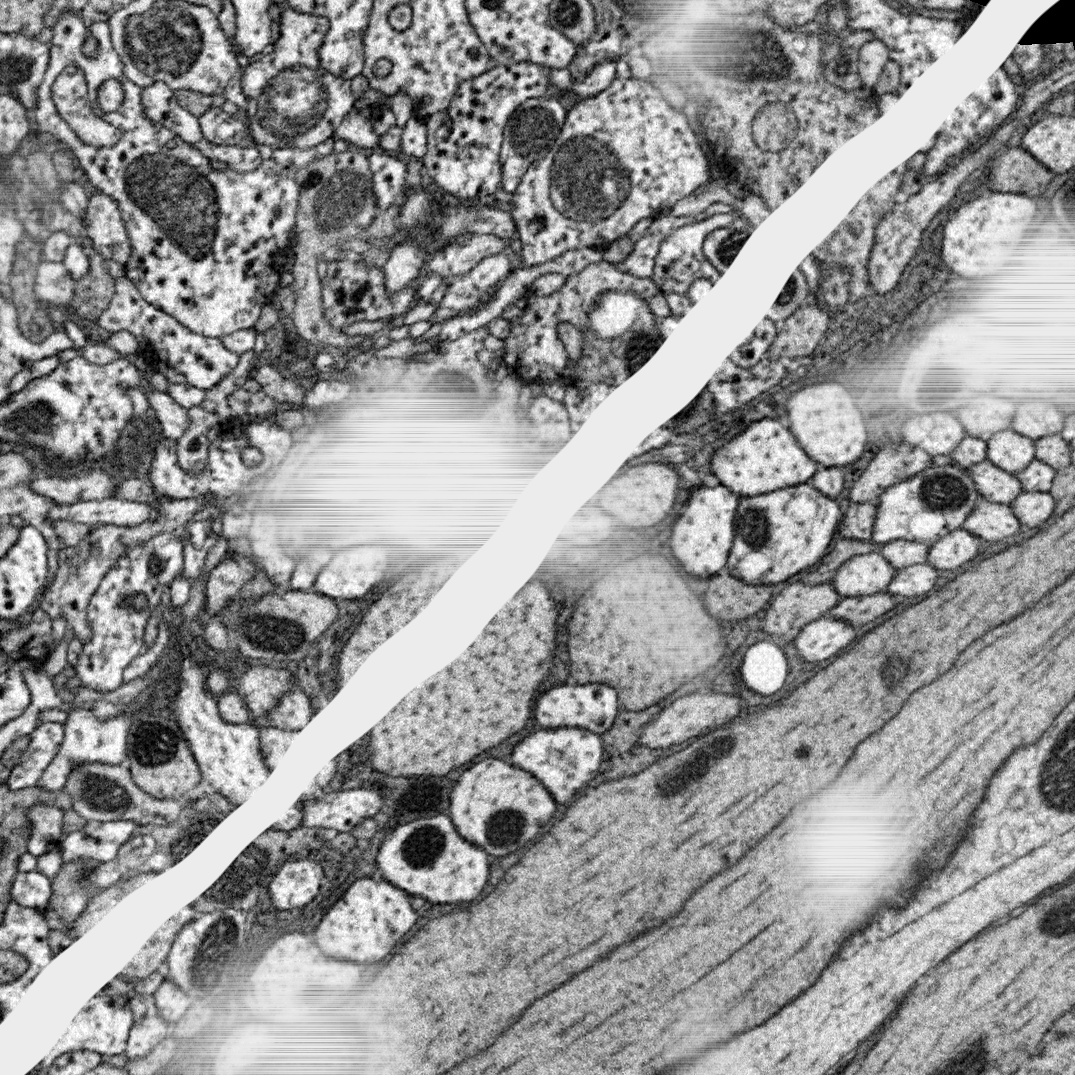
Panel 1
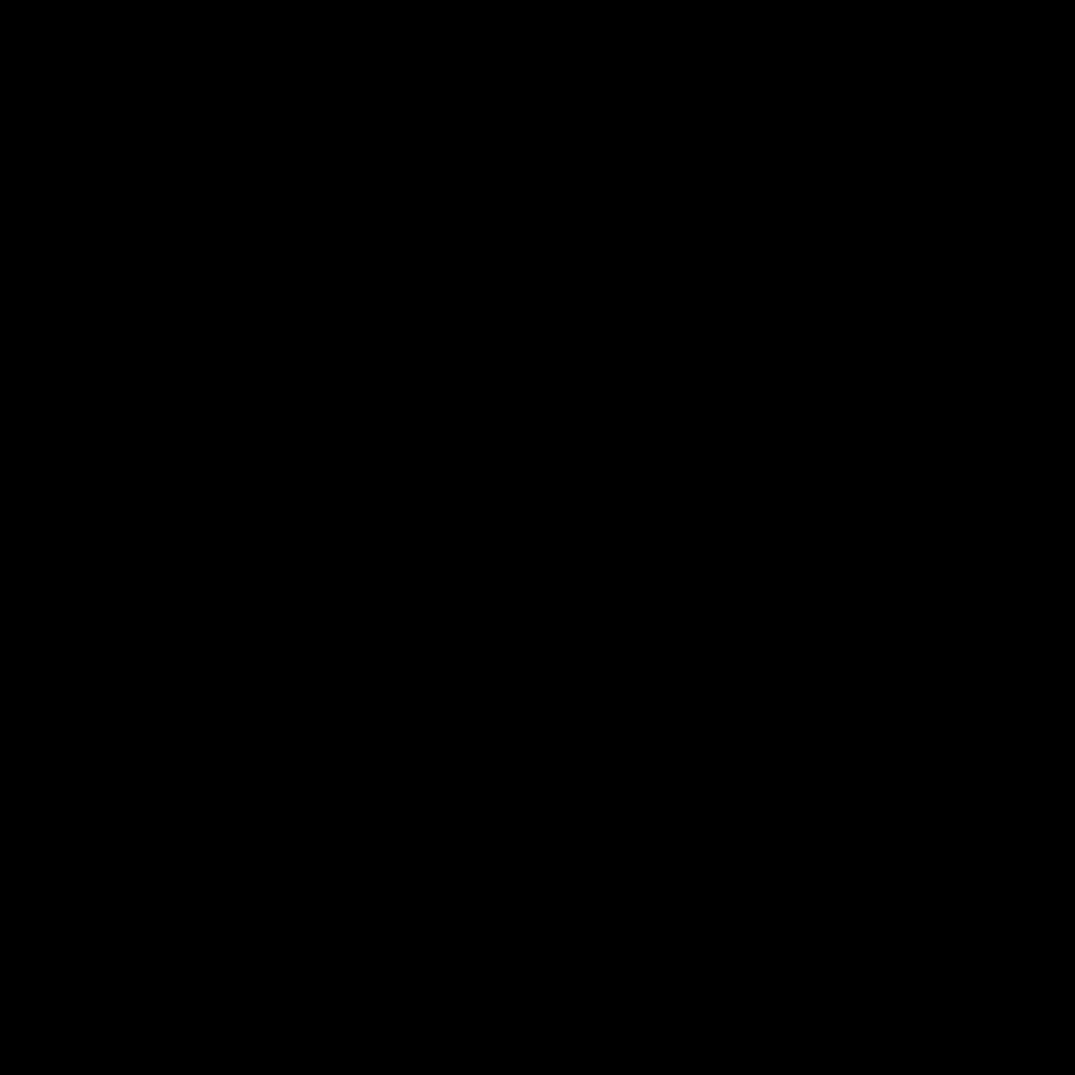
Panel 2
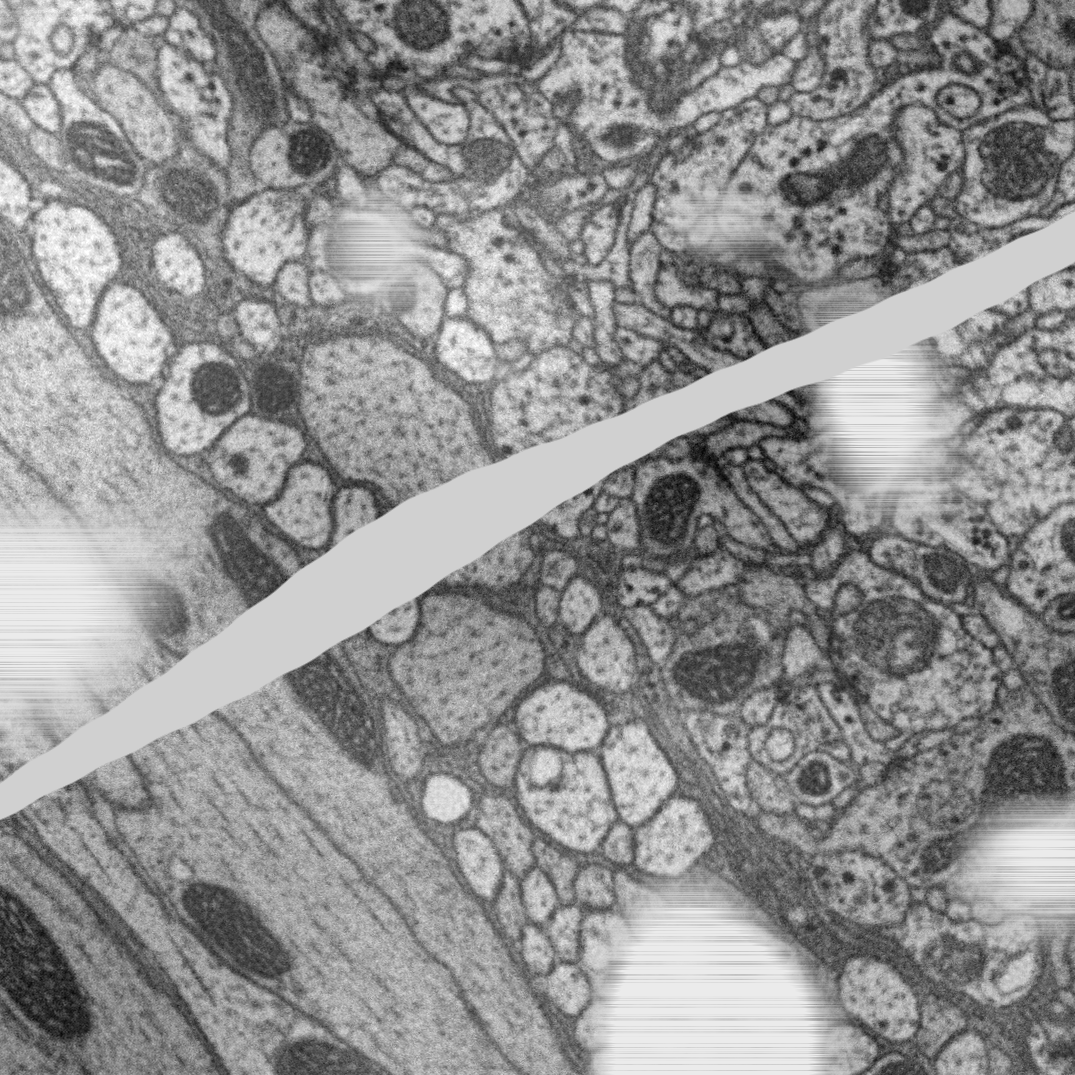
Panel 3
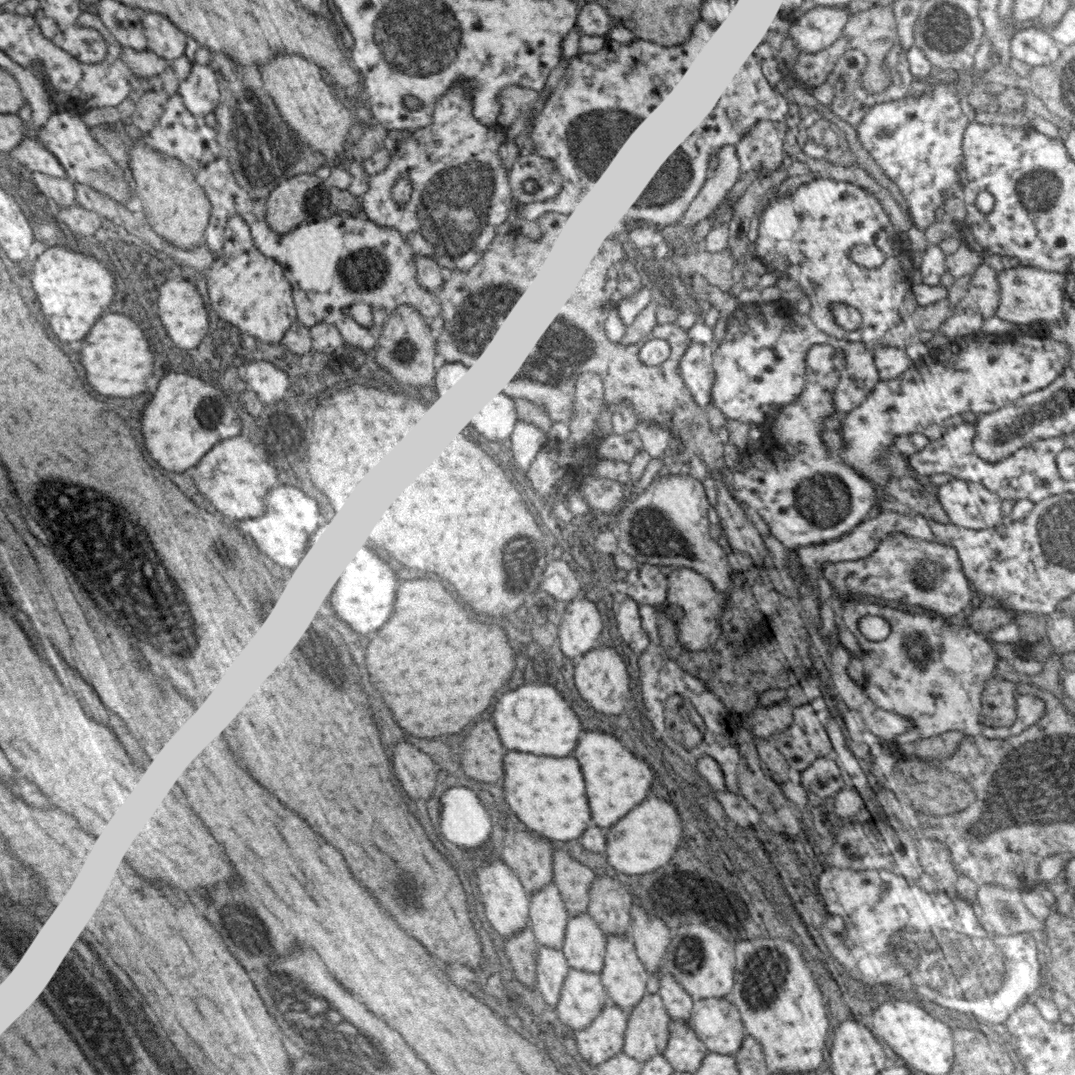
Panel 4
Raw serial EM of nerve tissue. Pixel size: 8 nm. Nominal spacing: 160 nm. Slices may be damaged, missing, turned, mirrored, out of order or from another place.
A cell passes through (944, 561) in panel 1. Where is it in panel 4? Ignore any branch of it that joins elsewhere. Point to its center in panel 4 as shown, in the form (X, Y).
(585, 995)

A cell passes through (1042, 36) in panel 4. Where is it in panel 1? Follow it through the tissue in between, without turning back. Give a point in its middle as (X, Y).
(8, 122)

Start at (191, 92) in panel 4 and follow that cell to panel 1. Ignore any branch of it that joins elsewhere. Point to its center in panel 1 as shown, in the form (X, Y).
(47, 836)

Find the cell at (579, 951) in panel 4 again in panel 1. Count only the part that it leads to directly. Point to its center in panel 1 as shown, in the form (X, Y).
(901, 552)

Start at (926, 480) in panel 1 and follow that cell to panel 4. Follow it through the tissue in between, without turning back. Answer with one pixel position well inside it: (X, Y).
(625, 978)

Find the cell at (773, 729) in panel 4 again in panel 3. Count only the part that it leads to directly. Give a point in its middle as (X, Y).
(758, 709)

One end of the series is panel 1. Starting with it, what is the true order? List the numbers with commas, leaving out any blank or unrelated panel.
1, 3, 4

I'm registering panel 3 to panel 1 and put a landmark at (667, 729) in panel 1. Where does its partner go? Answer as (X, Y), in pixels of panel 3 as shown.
(380, 687)

